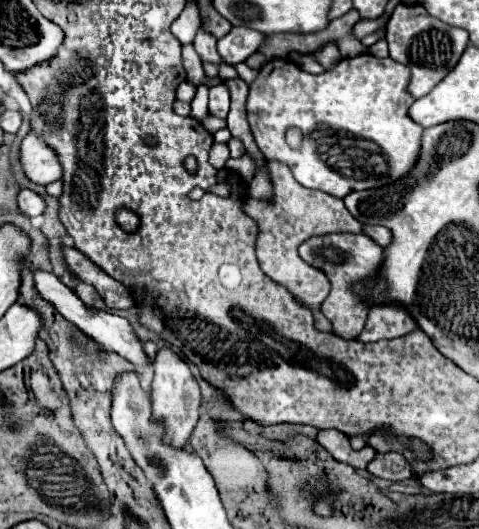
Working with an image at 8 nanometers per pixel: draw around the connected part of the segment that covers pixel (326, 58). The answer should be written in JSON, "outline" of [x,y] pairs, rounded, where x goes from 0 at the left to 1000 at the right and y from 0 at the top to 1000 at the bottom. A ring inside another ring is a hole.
{"outline":[[[683,79],[674,83],[666,95],[649,98],[645,106],[662,110],[662,117],[683,132],[683,129],[699,129],[704,121],[714,113],[706,89],[695,79]]]}

